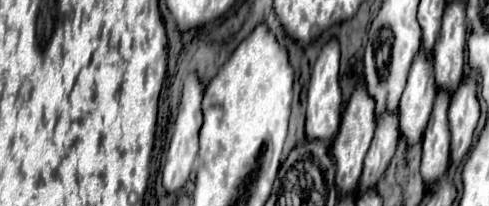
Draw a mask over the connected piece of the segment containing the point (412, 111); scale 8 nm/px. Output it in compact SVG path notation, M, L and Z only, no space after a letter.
M423 52L415 56L415 62L409 72L407 88L399 104L399 130L409 146L419 144L431 118L431 108L437 96L433 60Z

